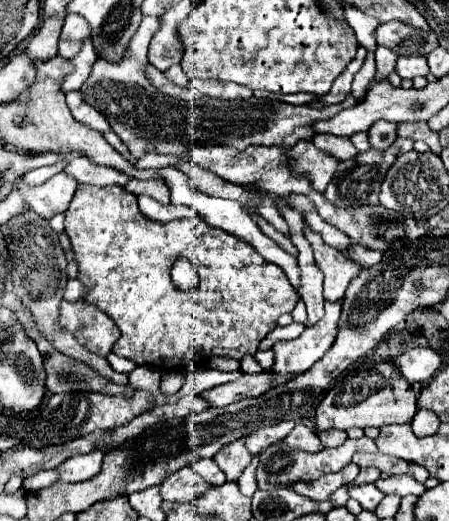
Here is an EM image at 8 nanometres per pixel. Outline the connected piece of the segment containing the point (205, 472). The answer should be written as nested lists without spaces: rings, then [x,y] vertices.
[[[200,460],[200,462],[192,464],[192,466],[206,478],[206,482],[210,482],[210,484],[214,484],[214,486],[220,486],[220,484],[226,482],[224,472],[222,472],[218,466],[214,466],[210,460]]]

